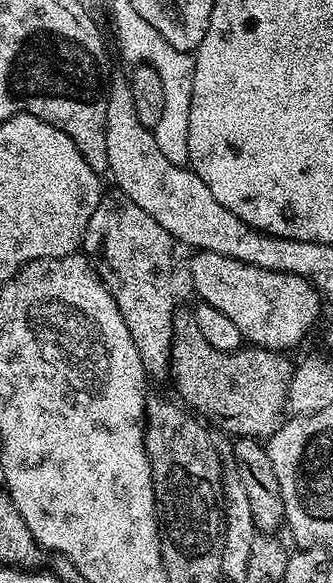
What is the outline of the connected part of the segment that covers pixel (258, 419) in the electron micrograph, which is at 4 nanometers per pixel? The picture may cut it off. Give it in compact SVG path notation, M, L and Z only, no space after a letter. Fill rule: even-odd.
M175 308L171 380L195 414L206 413L205 420L231 433L231 438L269 439L278 430L287 412L286 396L295 370L286 357L289 356L273 349L257 347L243 347L235 353L216 351L200 335L193 312L189 308Z

